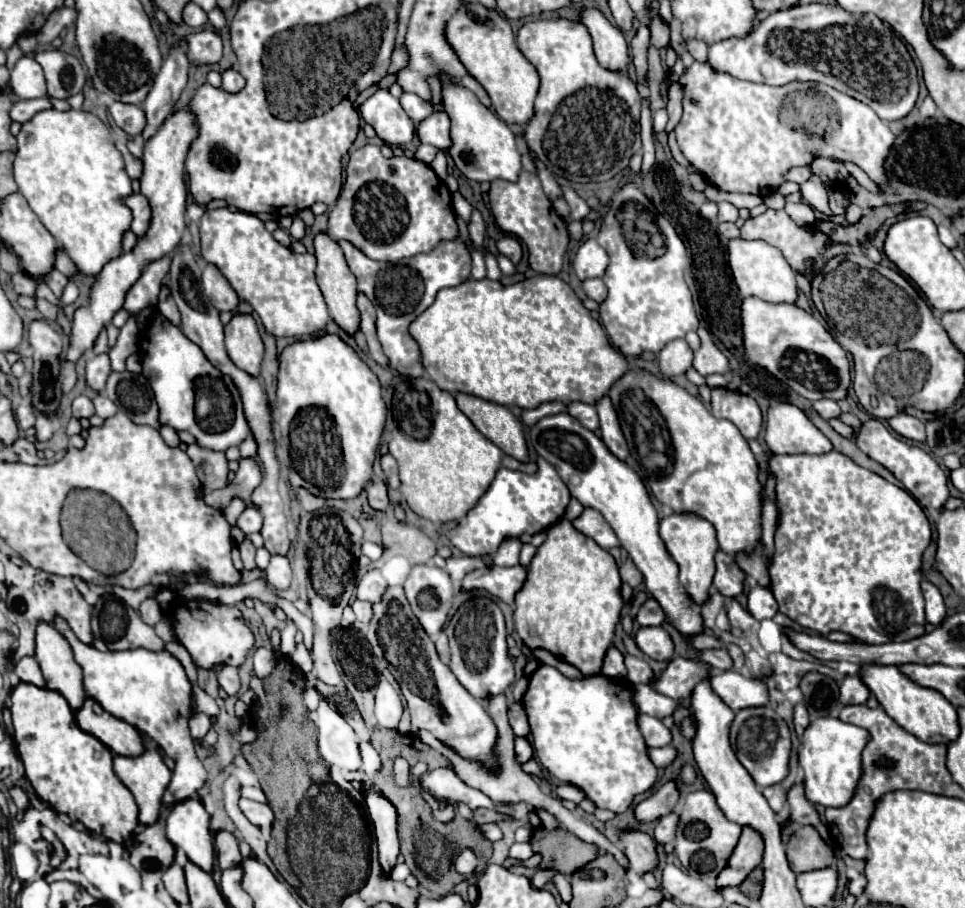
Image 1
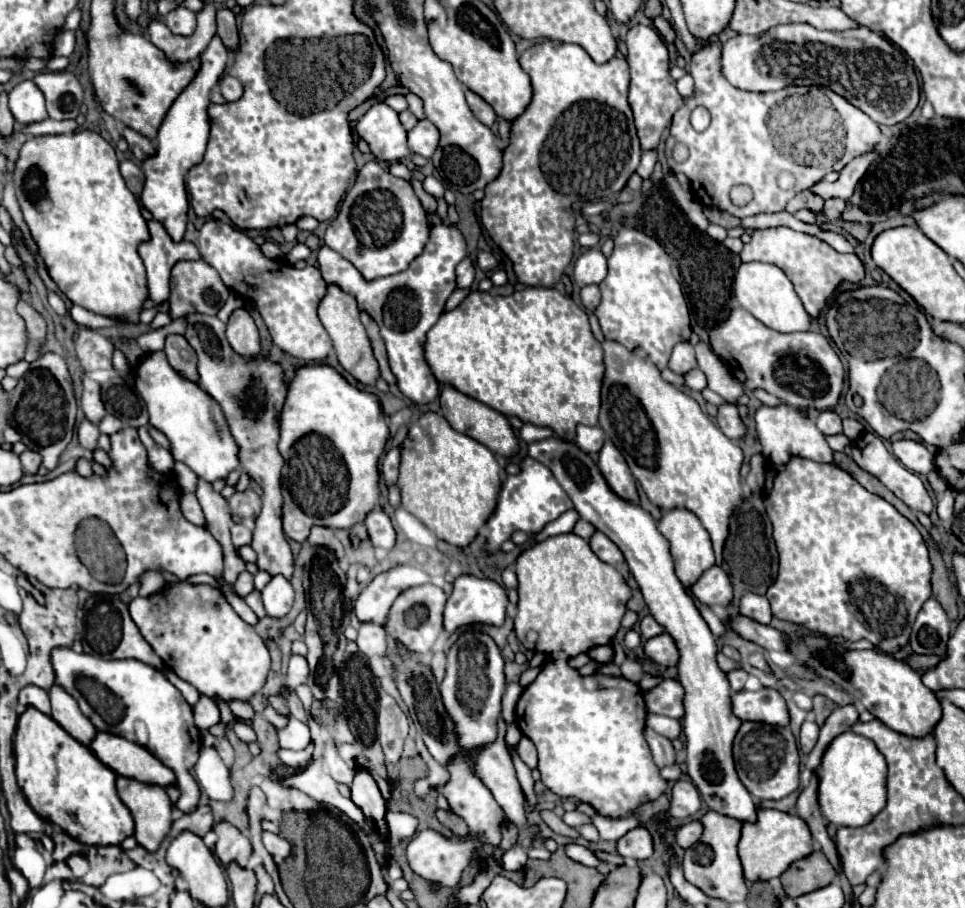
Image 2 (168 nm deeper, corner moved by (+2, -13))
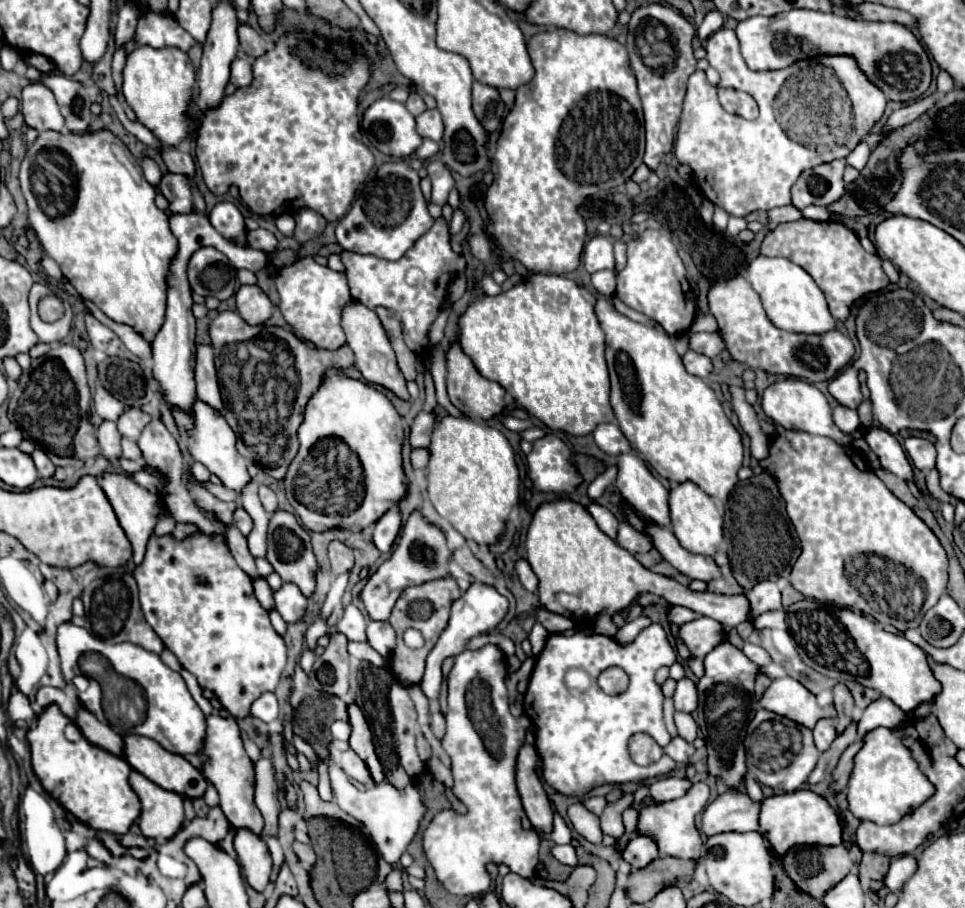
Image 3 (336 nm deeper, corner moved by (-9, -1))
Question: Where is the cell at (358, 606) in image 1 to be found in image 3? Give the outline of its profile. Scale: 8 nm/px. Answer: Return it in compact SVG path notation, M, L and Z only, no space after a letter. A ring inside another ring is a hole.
M369 620L367 640L369 640L371 648L375 648L381 656L391 656L391 652L395 648L395 630L391 628L389 622Z

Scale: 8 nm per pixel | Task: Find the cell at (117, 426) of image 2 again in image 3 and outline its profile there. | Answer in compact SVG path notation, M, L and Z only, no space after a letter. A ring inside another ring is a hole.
M129 408L127 412L123 412L117 420L117 430L123 438L129 440L139 440L139 432L143 432L143 428L149 424L151 416L145 414L139 408Z

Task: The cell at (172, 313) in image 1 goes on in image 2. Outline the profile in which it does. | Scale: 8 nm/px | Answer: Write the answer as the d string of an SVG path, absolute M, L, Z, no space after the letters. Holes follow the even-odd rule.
M170 334L166 336L166 348L164 348L170 366L186 380L198 384L198 370L196 370L196 352L186 342L184 336Z

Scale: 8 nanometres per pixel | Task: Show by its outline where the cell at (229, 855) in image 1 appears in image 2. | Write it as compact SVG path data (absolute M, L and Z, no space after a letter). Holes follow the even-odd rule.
M218 822L214 826L214 832L218 834L216 856L222 860L222 864L228 866L230 862L238 862L244 868L252 854L250 840L230 822Z

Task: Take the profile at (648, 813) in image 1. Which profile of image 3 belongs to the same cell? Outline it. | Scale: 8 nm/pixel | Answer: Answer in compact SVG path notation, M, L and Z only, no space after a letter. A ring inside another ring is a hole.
M637 834L627 842L627 848L621 854L633 868L643 868L657 858L657 844L649 836Z

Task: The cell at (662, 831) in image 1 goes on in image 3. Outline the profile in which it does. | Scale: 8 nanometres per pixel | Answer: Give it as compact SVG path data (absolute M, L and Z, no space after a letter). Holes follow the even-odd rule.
M727 790L705 808L701 816L701 830L707 836L719 832L761 832L757 816L759 804L751 802L745 792Z

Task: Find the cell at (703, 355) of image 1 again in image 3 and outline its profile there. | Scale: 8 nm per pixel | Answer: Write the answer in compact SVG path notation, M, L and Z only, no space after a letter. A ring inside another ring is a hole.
M691 350L683 356L683 364L685 364L689 374L695 374L699 378L707 378L711 374L711 370L713 370L711 358L707 358L703 354L697 354L697 352L691 352Z

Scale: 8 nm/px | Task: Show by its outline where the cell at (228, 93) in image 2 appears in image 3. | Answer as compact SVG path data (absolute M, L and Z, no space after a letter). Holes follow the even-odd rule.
M235 58L231 64L231 84L241 88L241 86L249 86L251 80L253 80L251 62L243 60L243 58Z

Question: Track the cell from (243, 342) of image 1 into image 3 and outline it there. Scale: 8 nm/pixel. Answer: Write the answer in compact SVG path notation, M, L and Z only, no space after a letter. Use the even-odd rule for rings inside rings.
M241 286L235 294L235 300L237 300L237 312L247 324L259 326L271 318L273 304L259 286Z

